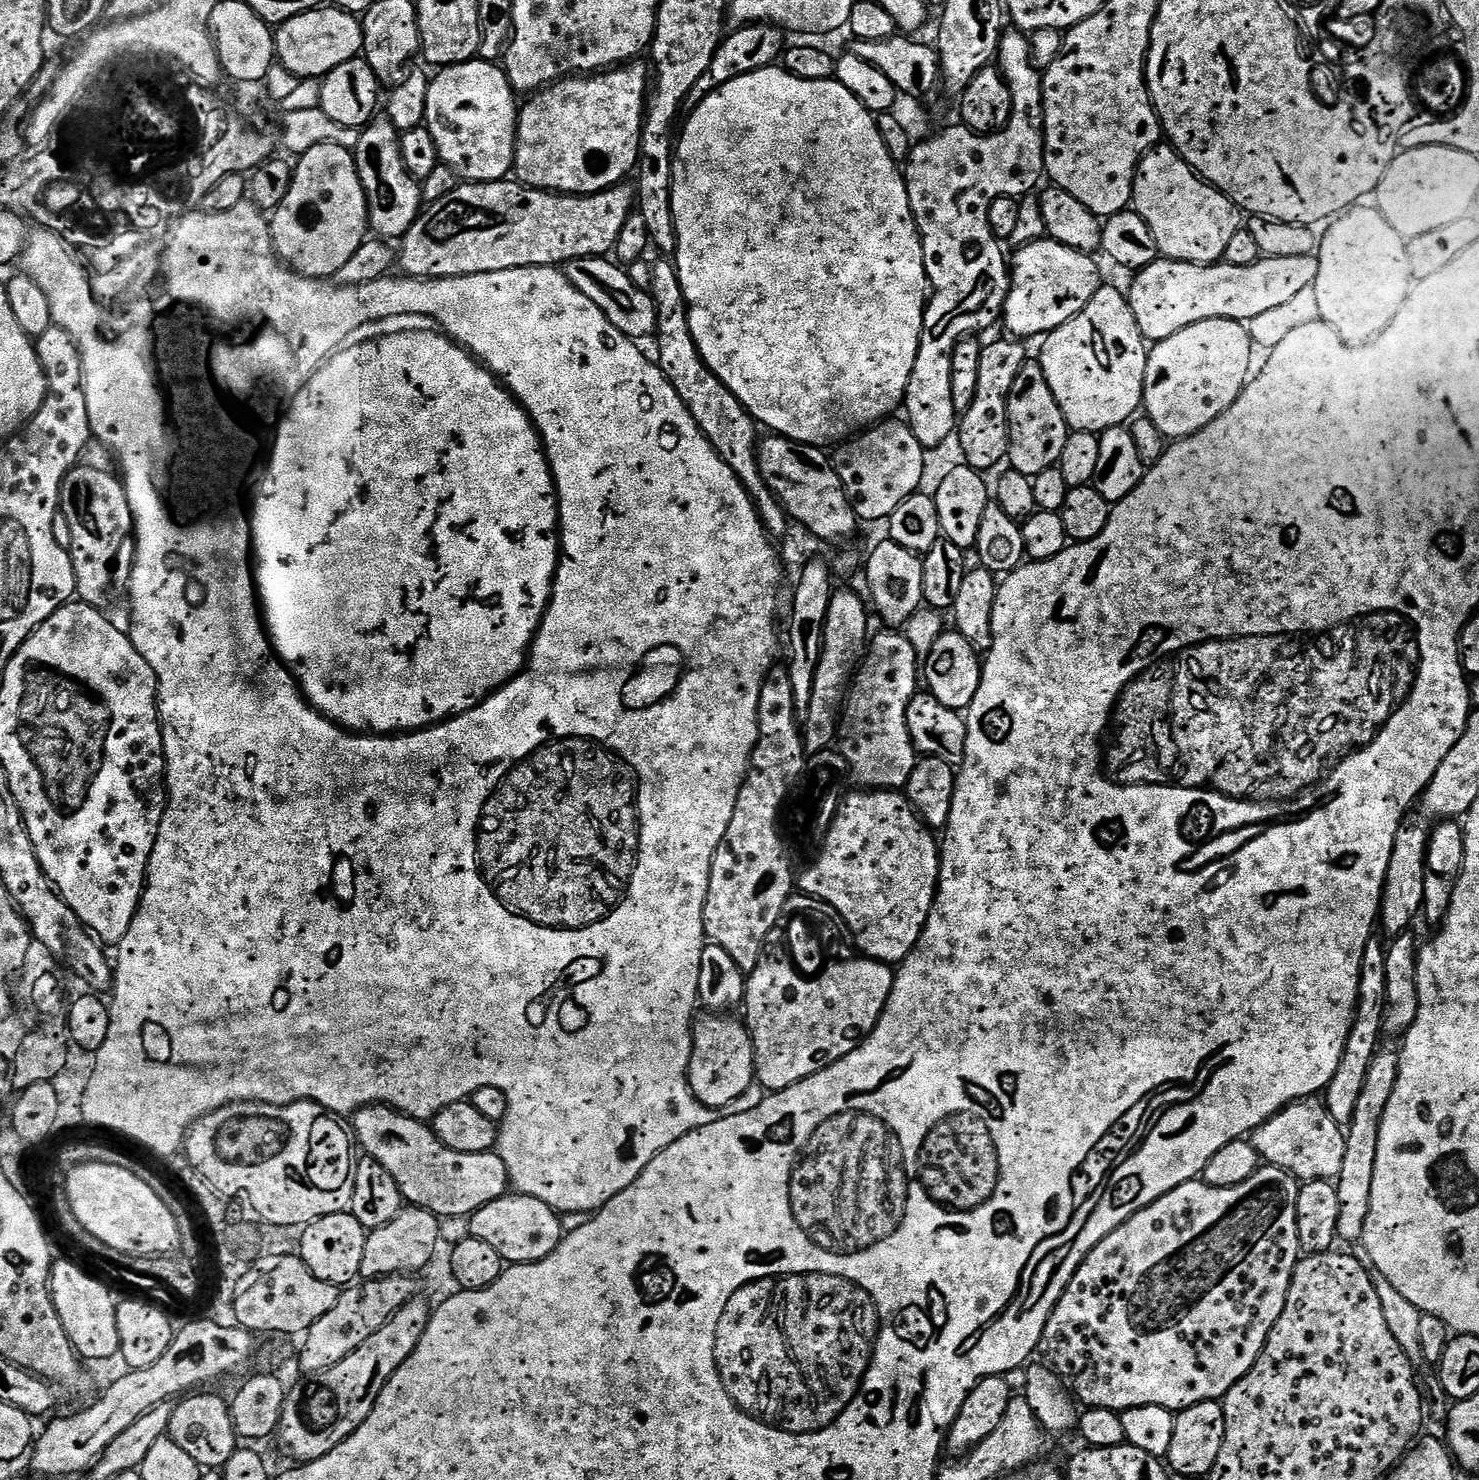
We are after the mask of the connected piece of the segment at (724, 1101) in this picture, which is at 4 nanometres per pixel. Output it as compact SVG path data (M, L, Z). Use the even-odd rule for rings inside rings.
M704 1014L692 1025L692 1053L688 1067L688 1081L697 1102L705 1104L707 1108L731 1109L733 1107L731 1104L735 1100L742 1099L747 1094L748 1087L756 1080L756 1059L752 1036L748 1033L747 1023L743 1019L735 1020L734 1016L732 1014Z

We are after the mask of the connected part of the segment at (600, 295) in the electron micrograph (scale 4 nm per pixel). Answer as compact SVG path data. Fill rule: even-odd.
M587 256L581 260L571 260L563 265L562 271L578 291L586 294L586 298L590 298L590 302L594 302L594 306L598 306L598 310L606 314L610 326L617 328L621 336L637 342L643 341L643 336L651 337L656 328L656 307L652 297L645 289L634 286L627 271L619 263L609 260Z

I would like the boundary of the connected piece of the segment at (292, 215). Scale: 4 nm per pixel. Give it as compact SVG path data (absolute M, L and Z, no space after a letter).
M320 144L298 156L294 164L290 190L270 216L271 248L291 271L305 278L332 278L362 246L369 235L368 199L358 178L358 166L353 149L336 144Z

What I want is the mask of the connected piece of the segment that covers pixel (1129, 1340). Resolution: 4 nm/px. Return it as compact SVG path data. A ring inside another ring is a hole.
M1261 1166L1254 1174L1250 1174L1250 1178L1246 1178L1246 1182L1238 1182L1238 1186L1215 1188L1197 1178L1187 1180L1182 1186L1162 1194L1162 1198L1150 1202L1150 1206L1138 1210L1126 1218L1122 1226L1106 1234L1106 1238L1102 1238L1102 1242L1098 1242L1098 1246L1094 1246L1094 1250L1090 1250L1090 1254L1080 1263L1046 1322L1046 1330L1038 1349L1039 1359L1063 1380L1065 1388L1084 1408L1105 1408L1122 1413L1131 1408L1153 1404L1169 1408L1175 1414L1198 1402L1220 1400L1254 1366L1262 1354L1274 1322L1278 1322L1278 1314L1282 1314L1282 1306L1286 1306L1292 1272L1301 1255L1296 1230L1297 1187L1296 1177L1286 1170Z

